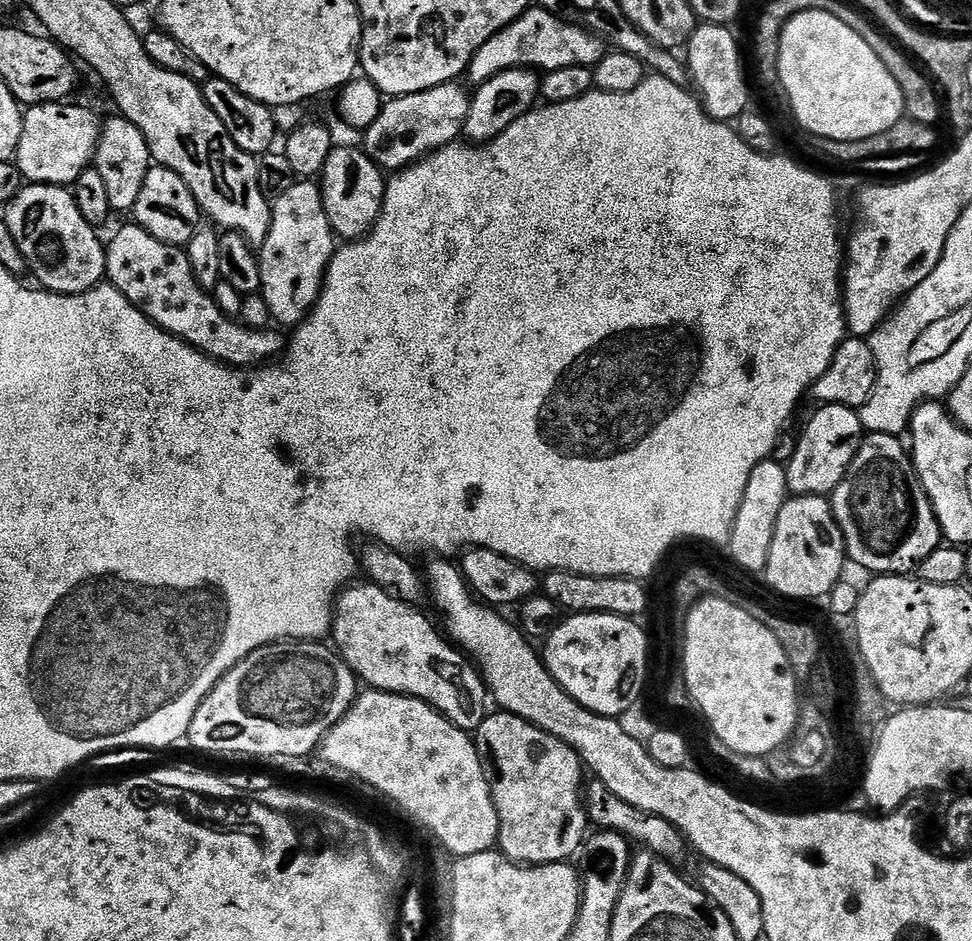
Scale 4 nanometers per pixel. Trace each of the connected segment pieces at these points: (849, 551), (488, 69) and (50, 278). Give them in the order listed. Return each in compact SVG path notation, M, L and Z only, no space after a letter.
M867 433L861 439L856 457L850 462L848 473L830 494L834 518L844 535L844 550L849 561L868 572L912 574L920 563L941 547L940 523L932 509L930 498L918 478L911 455L900 445L901 441L890 434Z
M532 6L477 50L468 64L466 76L467 79L473 80L473 85L479 86L511 68L530 68L541 73L562 70L565 66L586 66L595 69L605 51L604 41L595 32L566 22L545 8Z
M29 183L27 186L21 187L20 193L7 204L5 212L8 213L3 213L2 218L10 226L10 234L14 234L14 242L18 242L18 250L22 250L24 260L28 263L28 272L31 275L36 275L36 280L40 283L37 285L41 289L50 292L59 292L62 296L79 296L82 292L89 292L91 288L96 287L97 284L105 279L108 270L108 257L106 255L105 245L102 243L102 240L100 244L99 238L96 237L98 235L97 229L92 228L91 224L82 218L82 213L76 205L76 197L67 187L57 186L55 184Z

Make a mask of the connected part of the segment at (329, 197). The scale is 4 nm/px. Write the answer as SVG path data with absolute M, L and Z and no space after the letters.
M333 147L332 153L326 158L323 171L318 176L318 183L326 218L330 218L332 231L341 241L360 240L372 231L382 210L386 176L365 154L363 147Z

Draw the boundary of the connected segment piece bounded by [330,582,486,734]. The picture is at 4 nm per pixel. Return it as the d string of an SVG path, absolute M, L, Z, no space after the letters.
M367 582L355 584L345 587L337 596L332 613L330 640L333 640L331 643L340 659L357 678L363 683L364 680L368 683L369 689L377 692L393 692L396 696L413 696L415 700L426 702L434 711L442 713L450 723L462 731L475 733L486 715L484 709L486 685L479 671L466 659L465 653L449 643L442 635L441 629L437 625L436 629L419 612L421 610L419 607L406 604L373 584Z

